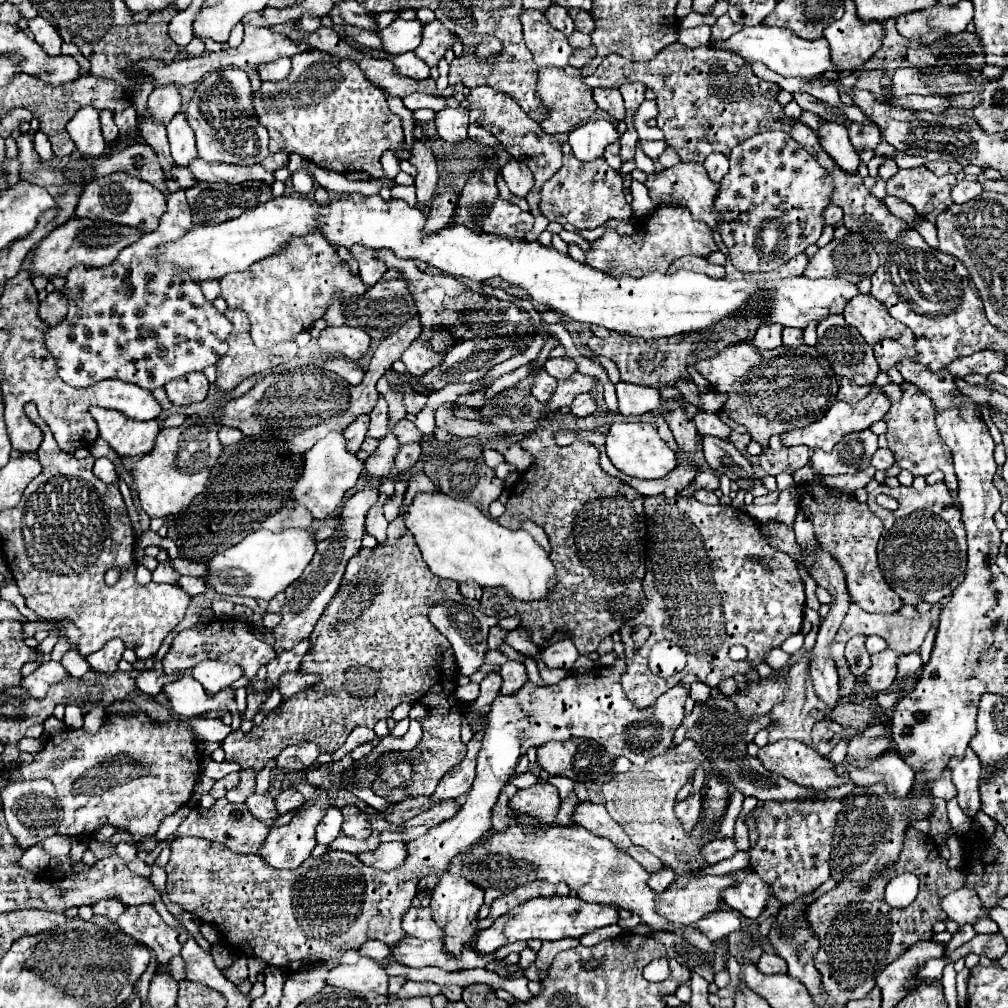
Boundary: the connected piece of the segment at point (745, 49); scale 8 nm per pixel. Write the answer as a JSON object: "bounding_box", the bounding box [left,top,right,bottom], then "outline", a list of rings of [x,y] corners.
{"bounding_box":[726,24,838,78],"outline":[[[764,24],[744,28],[742,32],[732,36],[730,40],[726,40],[726,44],[732,48],[730,52],[740,54],[746,62],[752,62],[752,60],[764,62],[770,70],[774,70],[776,74],[786,76],[786,78],[816,78],[816,76],[822,76],[824,72],[838,70],[832,64],[832,56],[830,56],[826,38],[802,40],[788,28],[770,28]]]}

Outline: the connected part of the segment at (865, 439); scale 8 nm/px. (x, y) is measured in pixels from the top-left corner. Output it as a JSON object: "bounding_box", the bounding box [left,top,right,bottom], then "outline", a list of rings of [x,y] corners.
{"bounding_box":[810,430,878,476],"outline":[[[870,430],[844,436],[830,454],[816,450],[810,456],[810,466],[820,476],[828,474],[854,474],[870,466],[870,458],[878,448],[878,436]]]}

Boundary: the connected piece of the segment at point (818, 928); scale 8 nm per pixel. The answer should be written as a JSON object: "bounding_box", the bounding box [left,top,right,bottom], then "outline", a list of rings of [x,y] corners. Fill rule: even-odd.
{"bounding_box":[806,828,968,1006],"outline":[[[910,828],[904,842],[904,852],[896,862],[896,868],[890,868],[880,876],[880,880],[872,882],[868,892],[860,892],[856,884],[838,884],[824,896],[820,896],[814,904],[806,908],[808,926],[818,936],[820,946],[816,952],[816,970],[822,978],[822,988],[830,996],[834,1004],[844,1006],[850,1000],[864,998],[876,984],[876,976],[900,954],[904,954],[918,940],[932,940],[932,926],[938,920],[946,920],[946,912],[940,906],[940,900],[964,888],[968,876],[968,868],[948,868],[948,862],[938,854],[938,846],[934,844],[930,834],[922,834],[916,828]],[[904,872],[912,872],[920,880],[920,892],[916,900],[906,908],[892,908],[884,900],[886,884]]]}

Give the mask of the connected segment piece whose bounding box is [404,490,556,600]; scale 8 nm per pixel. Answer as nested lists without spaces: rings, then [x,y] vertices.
[[[420,492],[404,512],[404,524],[412,532],[428,568],[456,582],[502,586],[518,600],[540,600],[554,588],[554,564],[548,554],[524,530],[508,530],[486,518],[474,504],[454,500],[444,492]]]

